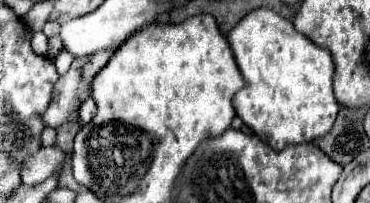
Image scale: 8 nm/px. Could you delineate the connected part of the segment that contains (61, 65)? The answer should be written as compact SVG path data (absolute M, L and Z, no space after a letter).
M62 50L62 52L56 56L54 64L56 64L56 70L58 70L58 74L60 74L60 76L68 72L68 68L70 68L72 60L74 60L74 56L72 56L72 54L68 54L66 50Z

